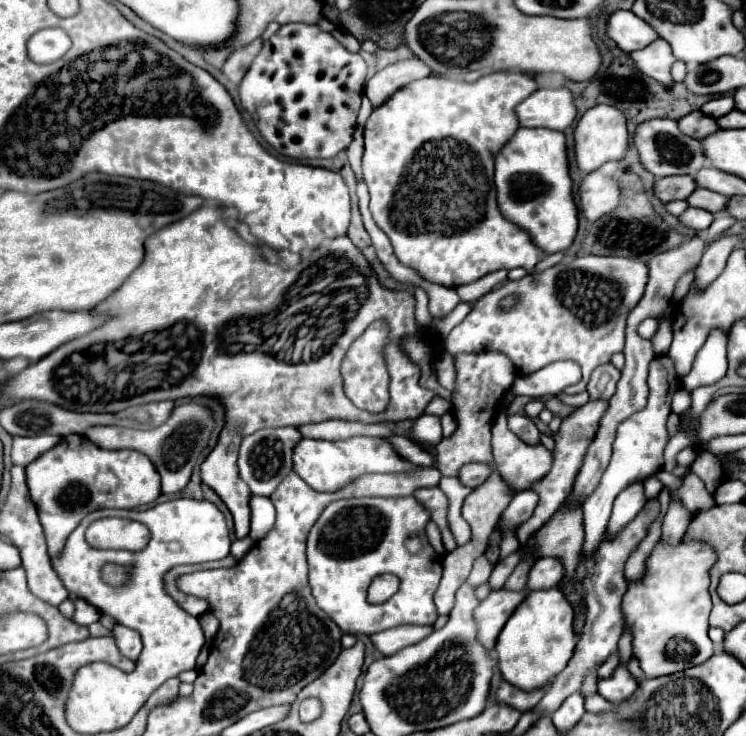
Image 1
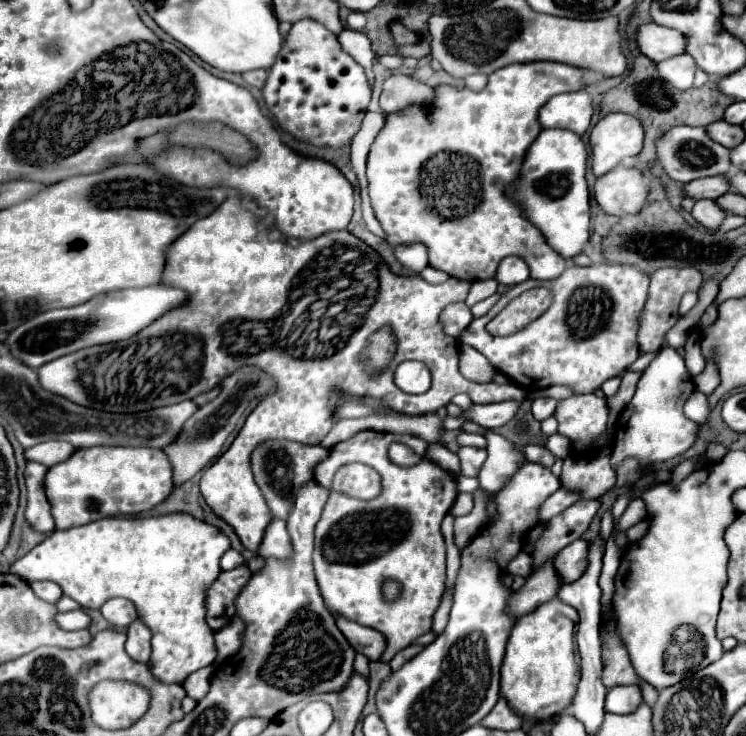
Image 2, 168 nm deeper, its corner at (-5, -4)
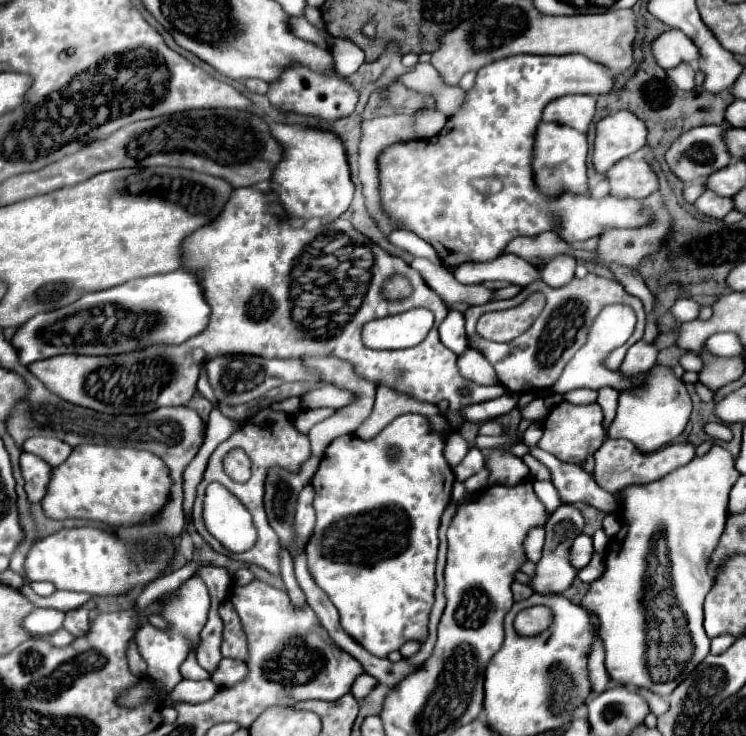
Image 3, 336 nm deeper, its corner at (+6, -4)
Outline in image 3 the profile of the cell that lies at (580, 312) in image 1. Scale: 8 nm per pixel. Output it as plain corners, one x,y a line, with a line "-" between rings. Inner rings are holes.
588,274
584,280
574,278
568,286
562,286
562,288
550,288
542,280
538,280
538,282
532,282
530,286
526,286
518,296
514,296
510,300
496,300
496,302
488,302
488,304
482,304
482,306
470,306
466,310
468,342
470,342
470,348
482,352
488,358
488,362
494,366
494,370
500,378
500,384
506,386
508,392
522,394
522,392
530,392
530,390
548,390
560,378
564,366
570,362
570,358
576,354
576,350
584,344
588,330
592,326
592,320
598,316
598,312
606,304
628,304
630,308
634,308
634,312
638,316
636,330
630,336
630,340
622,348
614,350
606,360
608,368
618,370
624,356
626,356
626,350
642,338
646,316
644,316
642,302
636,296
628,294
620,282
616,282
612,278
602,278
602,276
596,276
596,274
-
534,292
542,292
546,296
546,306
528,332
524,332
520,338
516,338
508,344
490,342
490,340
484,340
484,338
478,336
476,320
480,318
480,310
502,310
502,308
518,306

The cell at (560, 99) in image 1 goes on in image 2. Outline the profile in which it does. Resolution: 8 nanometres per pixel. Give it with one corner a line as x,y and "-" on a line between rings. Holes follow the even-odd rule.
577,90
553,96
539,110
539,124
541,128
565,128
583,136
591,124
591,116
591,96
585,90

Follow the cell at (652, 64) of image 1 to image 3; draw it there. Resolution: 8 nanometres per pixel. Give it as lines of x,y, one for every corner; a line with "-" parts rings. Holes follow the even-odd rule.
680,64
672,70
668,70
668,76
674,80
674,84
682,90
692,90
696,84
694,84
694,66
692,64

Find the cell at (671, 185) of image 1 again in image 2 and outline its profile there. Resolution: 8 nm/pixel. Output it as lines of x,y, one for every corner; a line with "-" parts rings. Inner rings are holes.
713,176
713,178
701,178
695,182
689,182
683,186
685,196
693,200
703,200
703,198
719,198
729,190
727,178
725,176

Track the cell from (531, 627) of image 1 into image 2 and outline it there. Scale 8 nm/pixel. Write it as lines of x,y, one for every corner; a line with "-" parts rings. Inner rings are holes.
559,598
545,602
535,612
525,614
515,622
501,664
501,694
517,714
545,720
571,706
579,682
579,662
573,640
577,622
577,610

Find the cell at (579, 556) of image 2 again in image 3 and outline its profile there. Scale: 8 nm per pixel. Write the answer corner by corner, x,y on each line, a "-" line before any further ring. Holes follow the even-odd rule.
580,534
576,540
574,540
574,546
572,546
572,566
574,568
584,568
590,558
594,554
594,546
592,546
592,536
586,536
586,534

